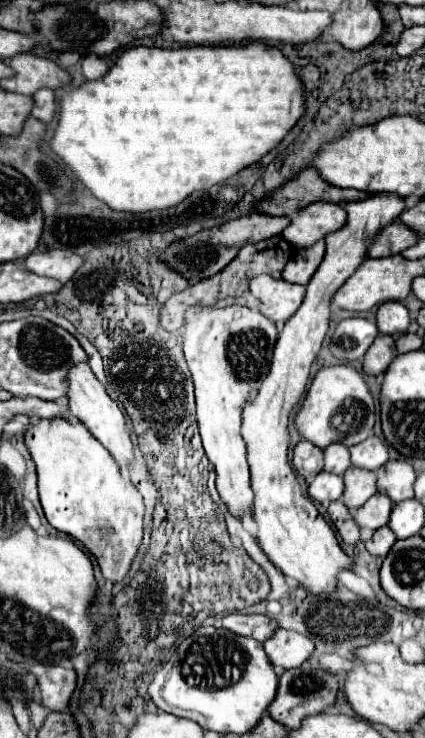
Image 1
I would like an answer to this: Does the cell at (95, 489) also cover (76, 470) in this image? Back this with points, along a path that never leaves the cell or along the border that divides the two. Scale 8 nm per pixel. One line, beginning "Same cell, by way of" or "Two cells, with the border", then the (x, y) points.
Same cell, by way of (77, 487)

